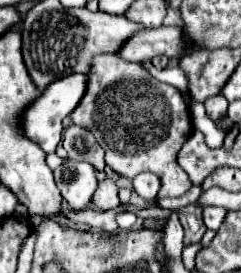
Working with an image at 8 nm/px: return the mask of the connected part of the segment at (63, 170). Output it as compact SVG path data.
M64 160L64 164L54 170L54 178L72 210L84 210L90 204L94 190L98 188L96 170L88 162Z

